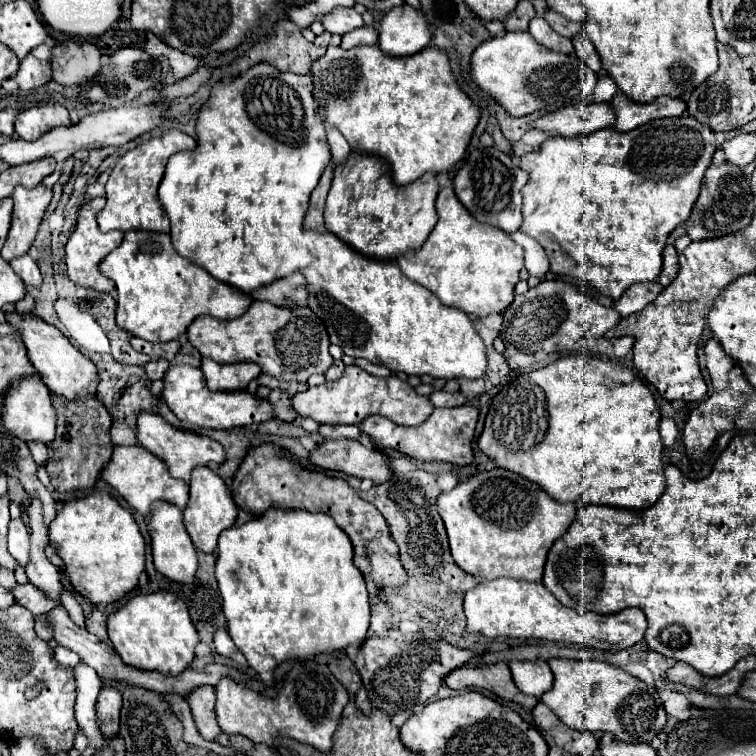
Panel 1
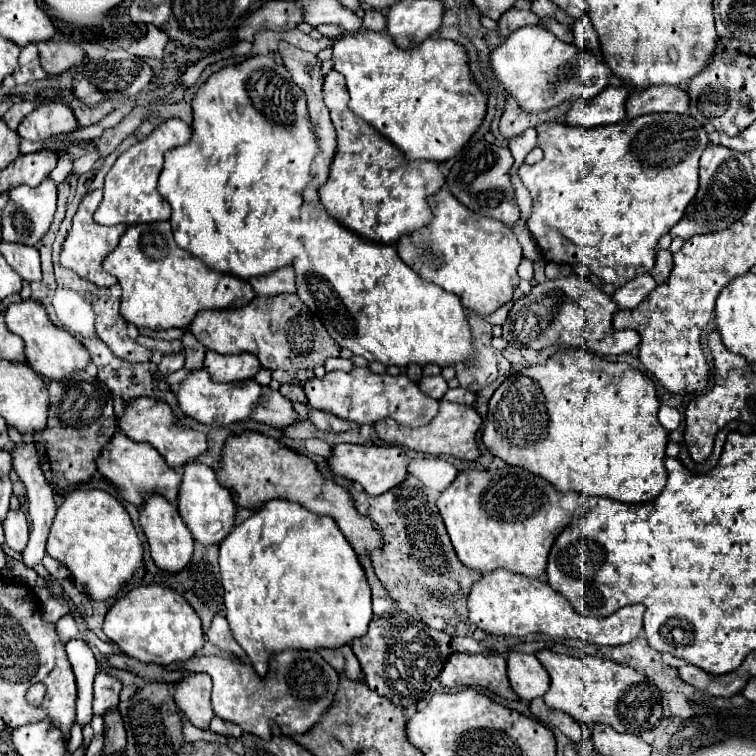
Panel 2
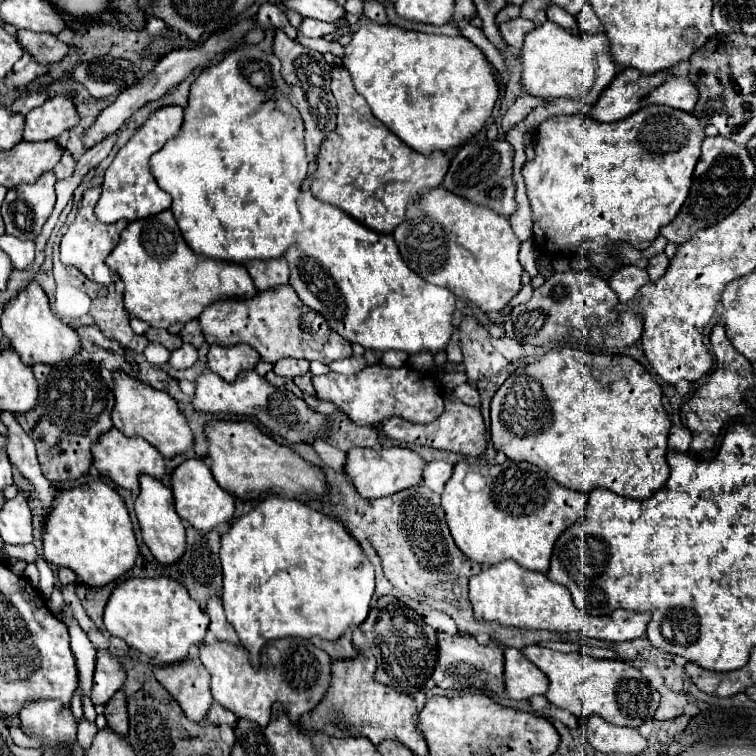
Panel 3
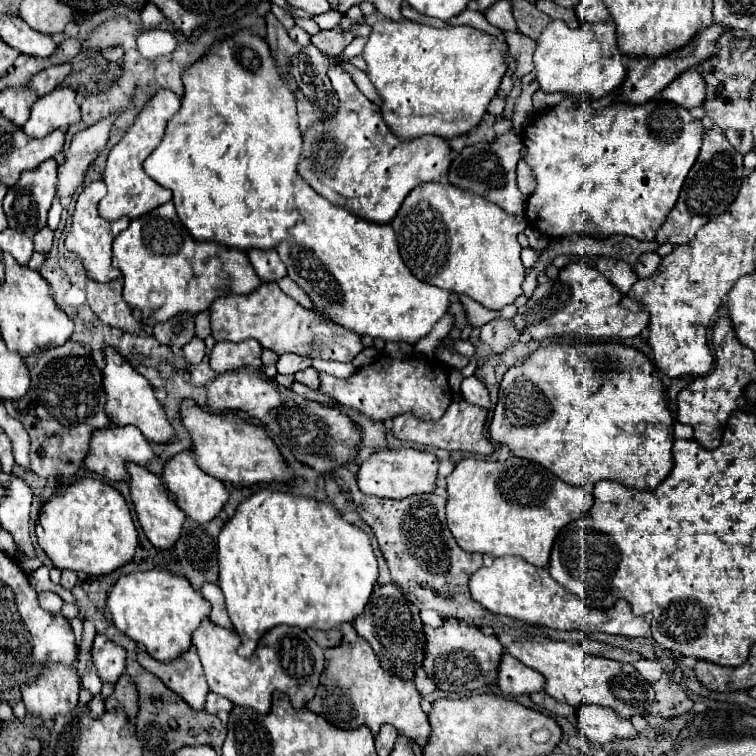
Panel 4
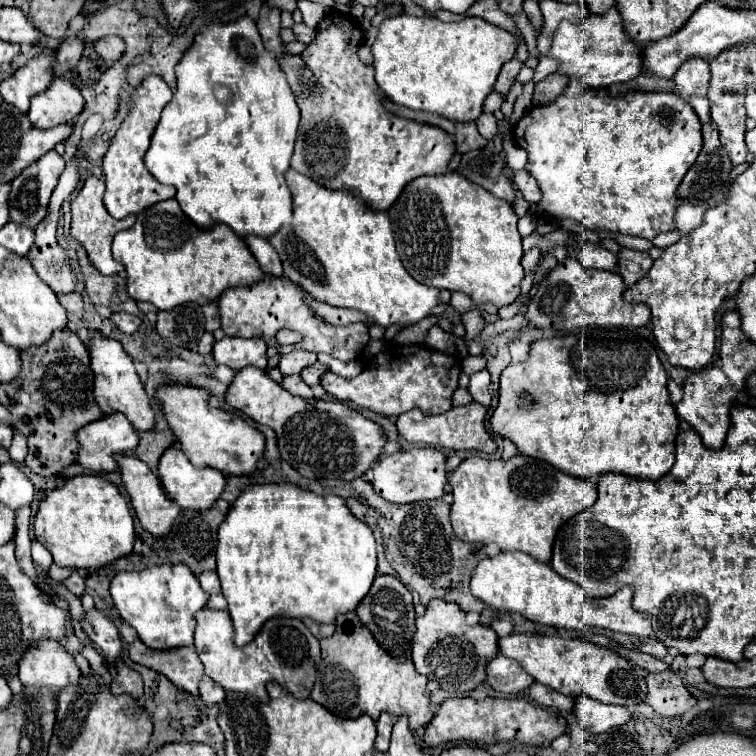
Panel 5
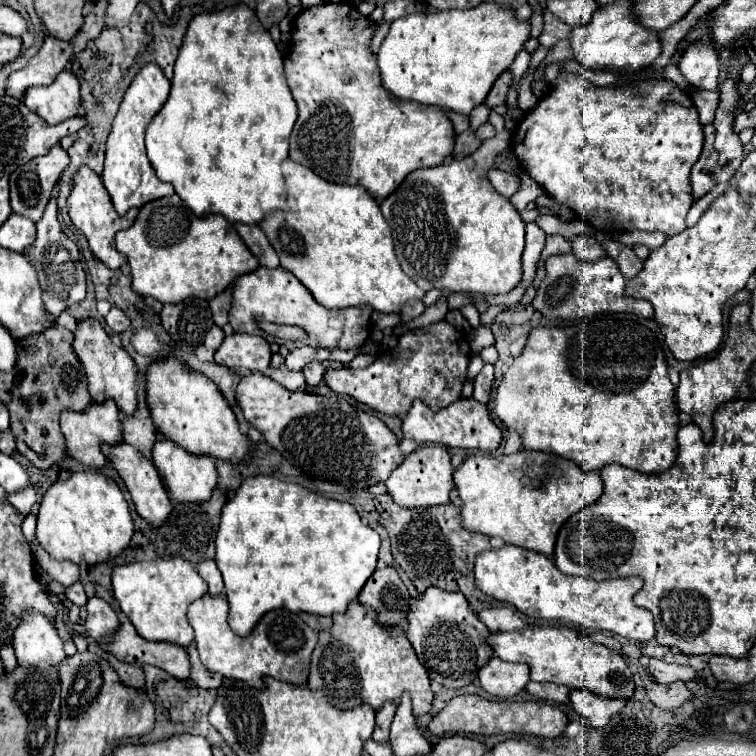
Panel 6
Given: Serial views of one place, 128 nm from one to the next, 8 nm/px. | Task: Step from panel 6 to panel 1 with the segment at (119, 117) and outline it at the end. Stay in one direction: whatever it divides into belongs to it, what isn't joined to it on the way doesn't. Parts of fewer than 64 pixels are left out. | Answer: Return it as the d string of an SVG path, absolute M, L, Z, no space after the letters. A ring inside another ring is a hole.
M178 128L168 130L162 136L156 136L148 142L142 142L134 150L128 150L114 166L108 182L106 182L106 206L98 212L98 226L102 232L110 230L154 230L154 232L170 232L168 216L158 200L158 184L164 176L164 168L168 158L180 150L192 150L196 140L184 134Z

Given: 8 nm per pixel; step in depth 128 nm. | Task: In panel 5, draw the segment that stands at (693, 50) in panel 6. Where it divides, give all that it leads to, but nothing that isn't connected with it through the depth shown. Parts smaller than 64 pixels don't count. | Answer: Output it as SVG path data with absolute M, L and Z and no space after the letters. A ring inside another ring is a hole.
M688 60L684 68L678 68L674 82L678 86L678 94L688 96L706 96L710 84L710 68L708 60Z

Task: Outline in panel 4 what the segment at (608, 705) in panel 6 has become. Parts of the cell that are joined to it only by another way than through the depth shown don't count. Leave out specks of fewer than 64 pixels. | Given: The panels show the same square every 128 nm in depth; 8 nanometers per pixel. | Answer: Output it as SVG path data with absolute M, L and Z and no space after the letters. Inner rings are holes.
M586 704L578 710L580 730L592 742L610 742L614 738L634 738L638 732L634 730L630 718L620 718L618 712L610 708Z

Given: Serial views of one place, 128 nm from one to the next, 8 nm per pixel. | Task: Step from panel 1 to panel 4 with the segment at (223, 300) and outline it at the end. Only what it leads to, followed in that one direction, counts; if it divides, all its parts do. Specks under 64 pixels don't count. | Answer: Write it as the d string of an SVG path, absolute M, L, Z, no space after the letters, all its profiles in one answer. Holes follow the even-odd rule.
M166 202L156 210L140 218L134 218L130 226L114 238L112 264L120 268L124 274L124 300L132 308L140 308L142 322L150 326L164 322L182 312L192 312L192 314L204 312L222 294L248 294L260 286L260 280L254 274L252 264L248 264L246 252L216 242L196 242L180 222L172 202Z

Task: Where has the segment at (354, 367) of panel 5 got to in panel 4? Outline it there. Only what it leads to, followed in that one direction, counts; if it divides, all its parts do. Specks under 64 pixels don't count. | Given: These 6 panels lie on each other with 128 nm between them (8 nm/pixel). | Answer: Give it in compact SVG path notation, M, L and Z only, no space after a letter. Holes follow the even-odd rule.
M316 358L316 360L312 362L312 366L314 366L318 372L328 372L328 374L338 376L338 378L348 378L348 376L352 376L352 372L356 372L354 364L342 364L342 362L320 360L320 358Z

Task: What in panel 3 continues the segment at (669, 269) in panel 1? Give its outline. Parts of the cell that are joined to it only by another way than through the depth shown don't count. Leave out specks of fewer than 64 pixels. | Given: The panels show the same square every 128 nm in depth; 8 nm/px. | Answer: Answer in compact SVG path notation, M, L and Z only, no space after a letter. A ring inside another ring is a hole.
M656 254L656 256L652 256L652 258L648 260L646 272L648 272L650 280L652 280L652 282L656 282L658 278L662 278L662 276L664 276L666 268L668 268L668 258L666 258L666 254Z

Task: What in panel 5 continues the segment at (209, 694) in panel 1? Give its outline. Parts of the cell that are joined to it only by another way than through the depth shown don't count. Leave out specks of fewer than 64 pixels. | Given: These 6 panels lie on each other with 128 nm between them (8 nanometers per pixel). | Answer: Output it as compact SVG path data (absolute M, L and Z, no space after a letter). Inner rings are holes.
M136 638L130 644L130 658L136 664L148 666L164 674L178 688L190 694L198 694L198 682L204 676L204 668L194 648L182 646L182 648L170 648L164 652L156 652L148 648L140 638Z

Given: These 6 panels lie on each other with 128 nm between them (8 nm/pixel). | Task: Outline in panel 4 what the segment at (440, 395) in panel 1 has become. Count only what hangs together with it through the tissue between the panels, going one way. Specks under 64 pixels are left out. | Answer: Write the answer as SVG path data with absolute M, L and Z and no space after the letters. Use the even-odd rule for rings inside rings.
M476 376L464 378L464 382L462 382L462 396L464 396L470 404L476 404L476 406L482 406L482 408L490 408L488 388L486 388L484 382L478 380Z

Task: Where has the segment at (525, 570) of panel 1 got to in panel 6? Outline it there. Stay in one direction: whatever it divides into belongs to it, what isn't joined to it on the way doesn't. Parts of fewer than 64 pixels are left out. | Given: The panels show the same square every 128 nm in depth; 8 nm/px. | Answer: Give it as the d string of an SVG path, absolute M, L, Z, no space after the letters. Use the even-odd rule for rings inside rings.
M518 450L510 456L468 456L454 472L454 482L462 498L462 524L470 532L500 536L506 544L516 544L544 556L554 554L560 526L584 506L594 504L602 494L598 472L584 472L576 462L550 452Z

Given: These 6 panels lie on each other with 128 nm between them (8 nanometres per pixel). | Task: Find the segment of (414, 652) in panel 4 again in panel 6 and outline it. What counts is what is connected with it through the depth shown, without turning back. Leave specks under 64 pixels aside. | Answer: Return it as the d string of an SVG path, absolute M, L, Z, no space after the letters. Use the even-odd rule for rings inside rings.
M394 566L378 568L364 584L358 600L378 612L378 622L386 626L406 626L410 594Z

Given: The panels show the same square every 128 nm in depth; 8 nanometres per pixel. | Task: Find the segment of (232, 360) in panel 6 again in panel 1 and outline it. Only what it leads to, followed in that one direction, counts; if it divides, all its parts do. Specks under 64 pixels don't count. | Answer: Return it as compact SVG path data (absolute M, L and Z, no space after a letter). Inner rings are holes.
M202 358L202 370L210 390L244 390L250 380L260 376L256 362L218 364L212 358Z

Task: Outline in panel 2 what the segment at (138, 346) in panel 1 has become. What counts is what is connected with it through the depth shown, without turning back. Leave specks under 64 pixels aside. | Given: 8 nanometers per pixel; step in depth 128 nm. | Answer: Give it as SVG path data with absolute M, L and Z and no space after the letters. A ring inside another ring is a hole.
M138 336L138 342L150 350L158 350L162 354L174 354L174 352L180 352L182 350L182 342L180 340L156 340L156 338L150 338L150 336Z

